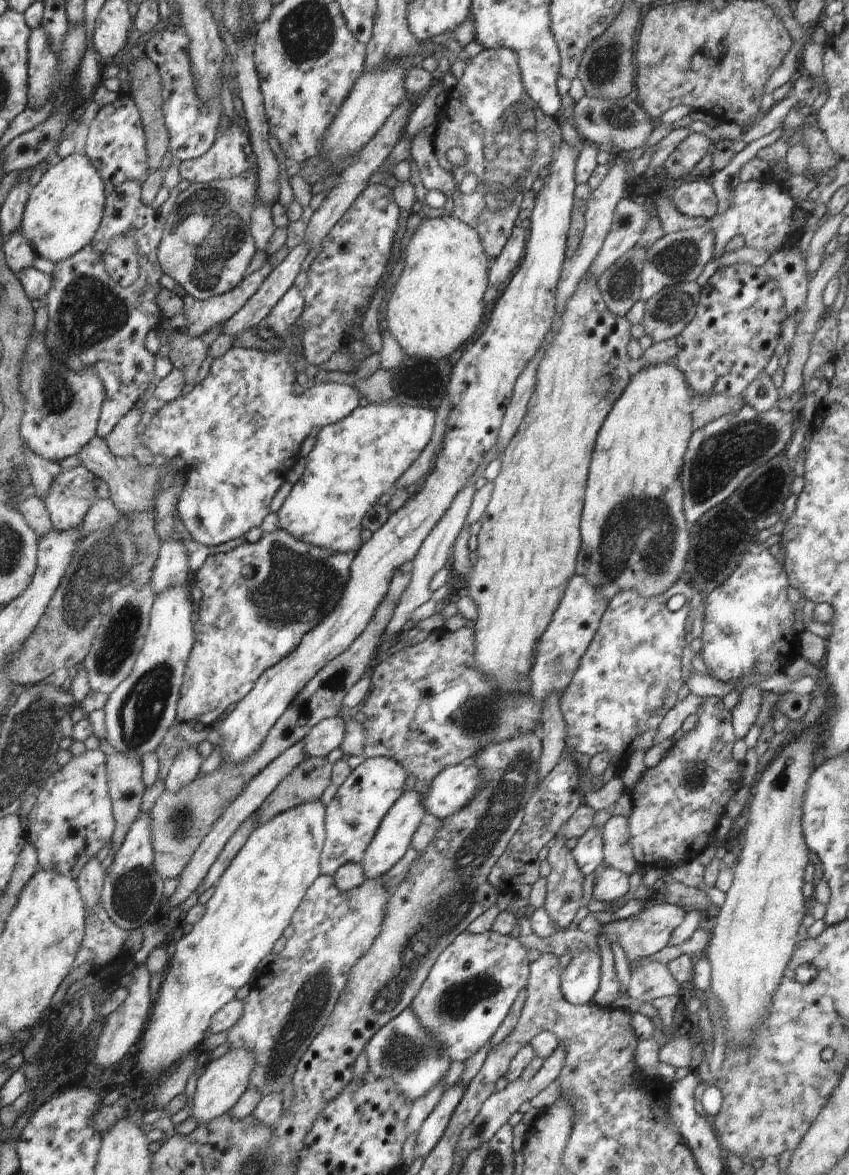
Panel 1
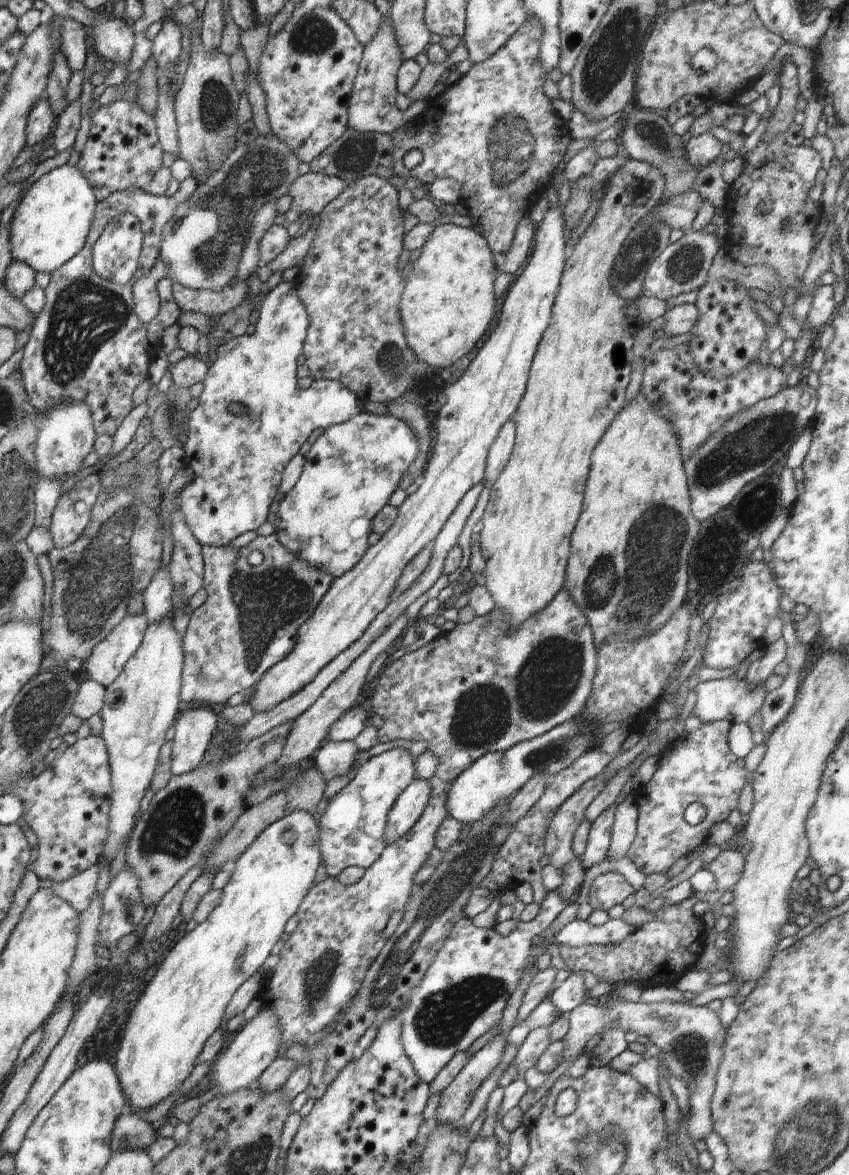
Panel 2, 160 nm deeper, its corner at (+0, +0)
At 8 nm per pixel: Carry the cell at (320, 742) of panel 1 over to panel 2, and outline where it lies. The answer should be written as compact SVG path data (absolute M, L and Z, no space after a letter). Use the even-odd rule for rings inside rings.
M368 702L364 705L353 706L332 723L326 740L349 741L355 739L364 730L364 722L369 716L371 716L371 712Z

